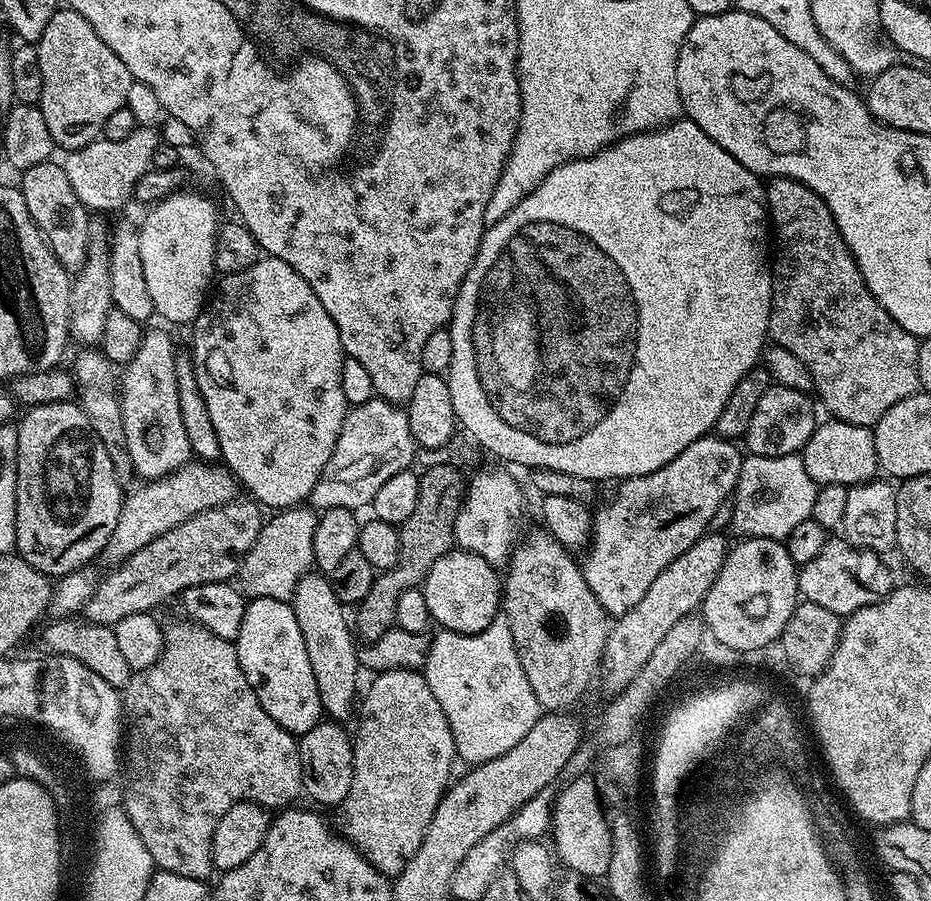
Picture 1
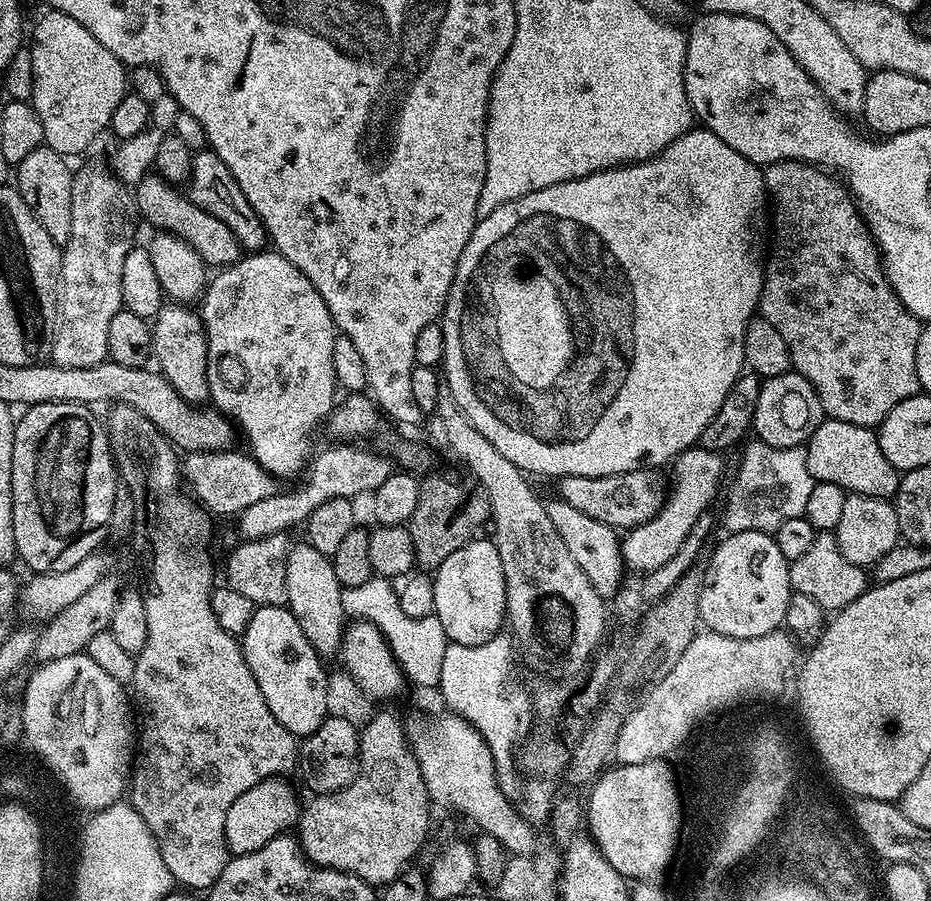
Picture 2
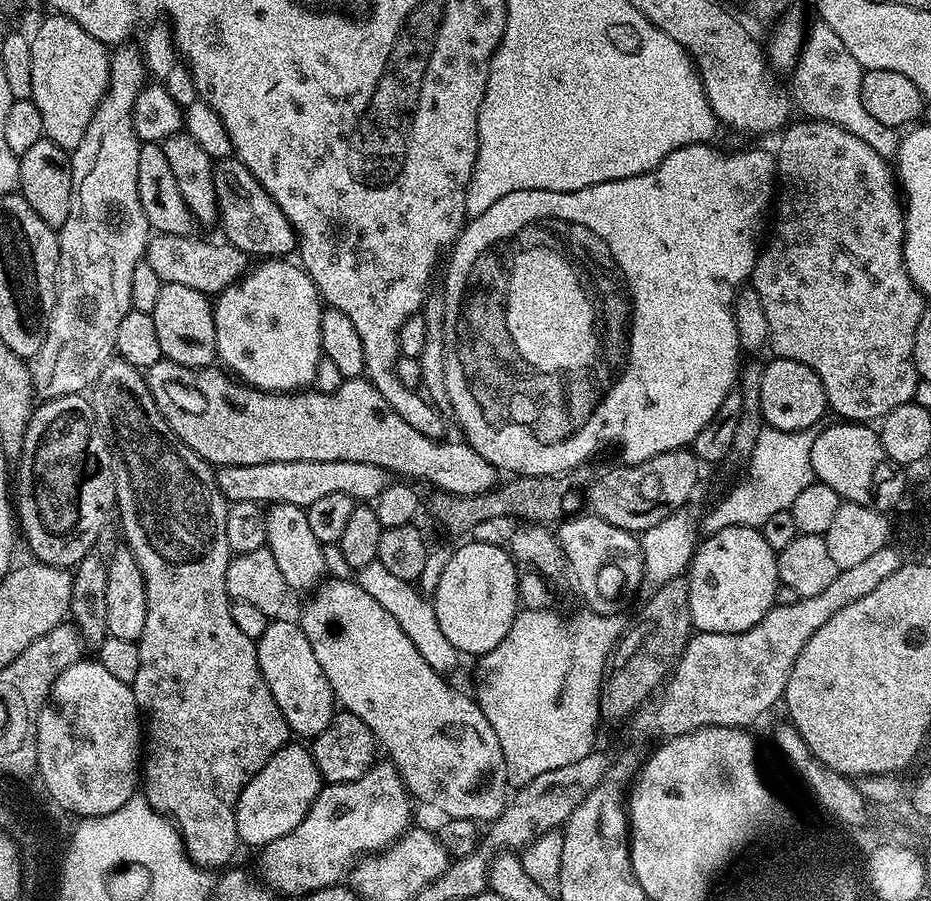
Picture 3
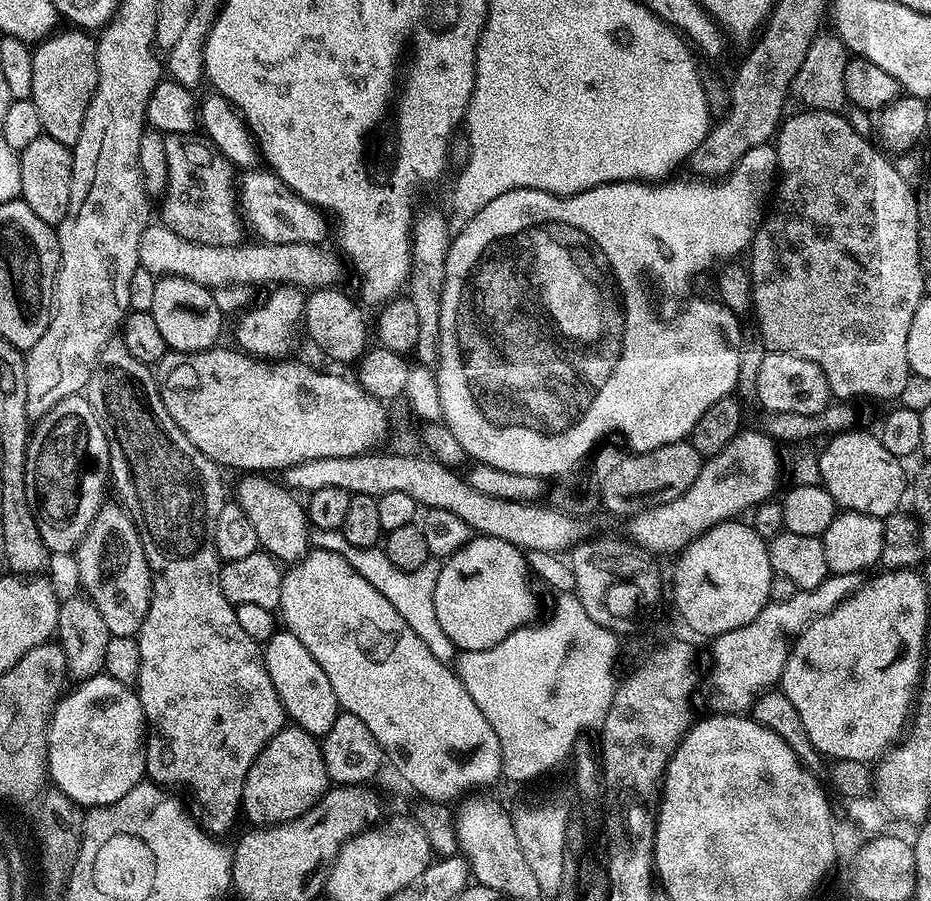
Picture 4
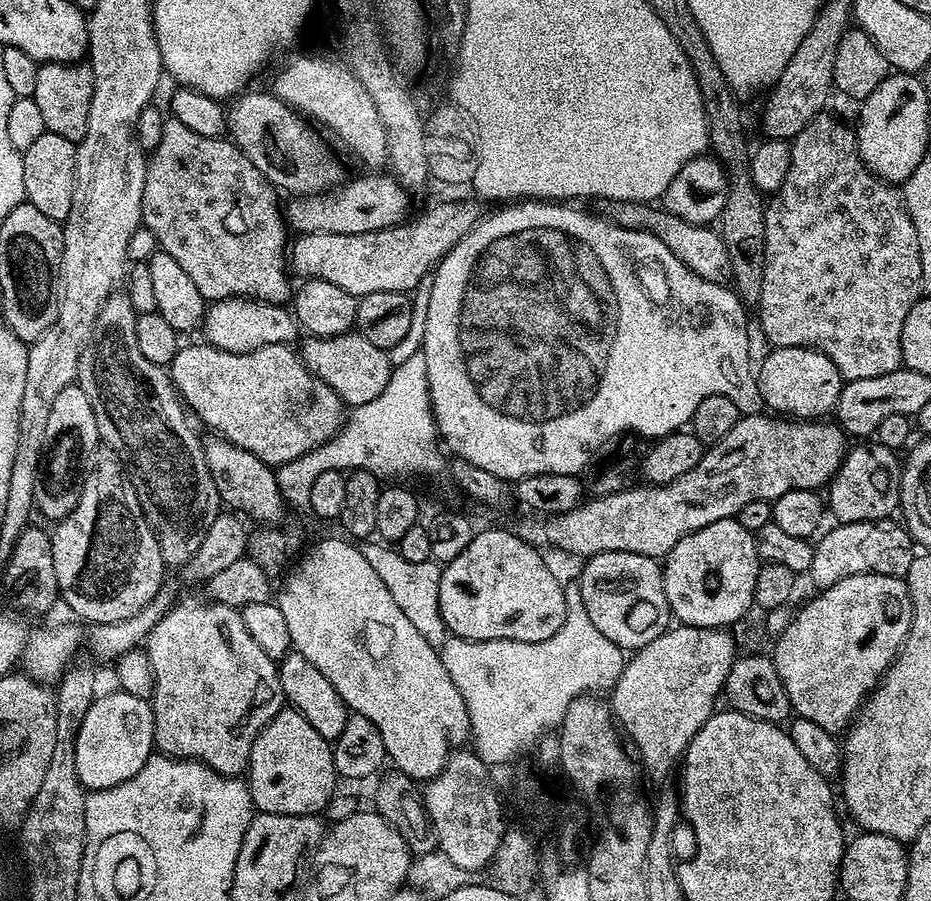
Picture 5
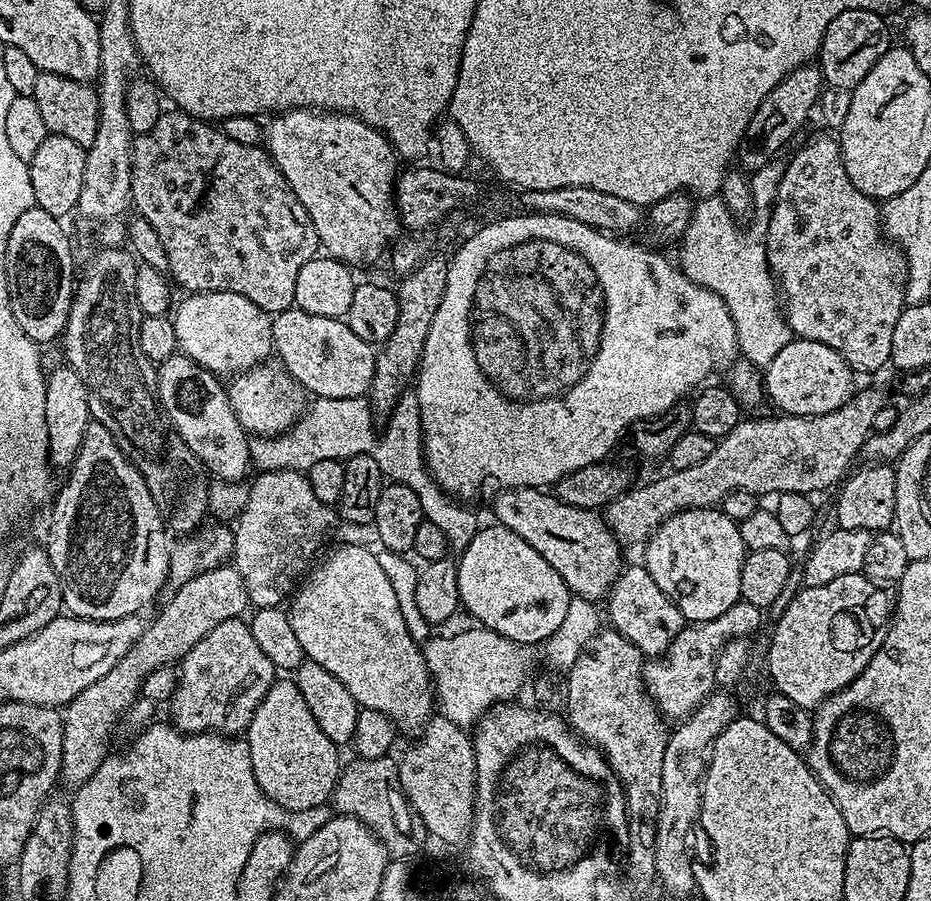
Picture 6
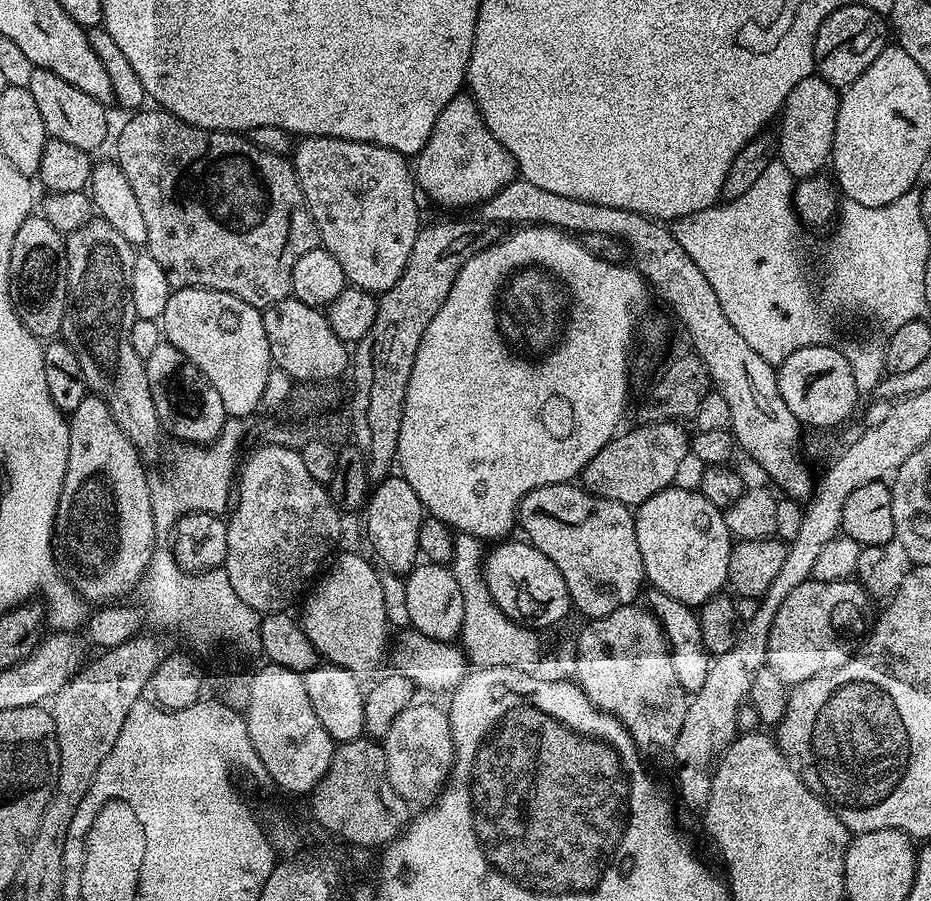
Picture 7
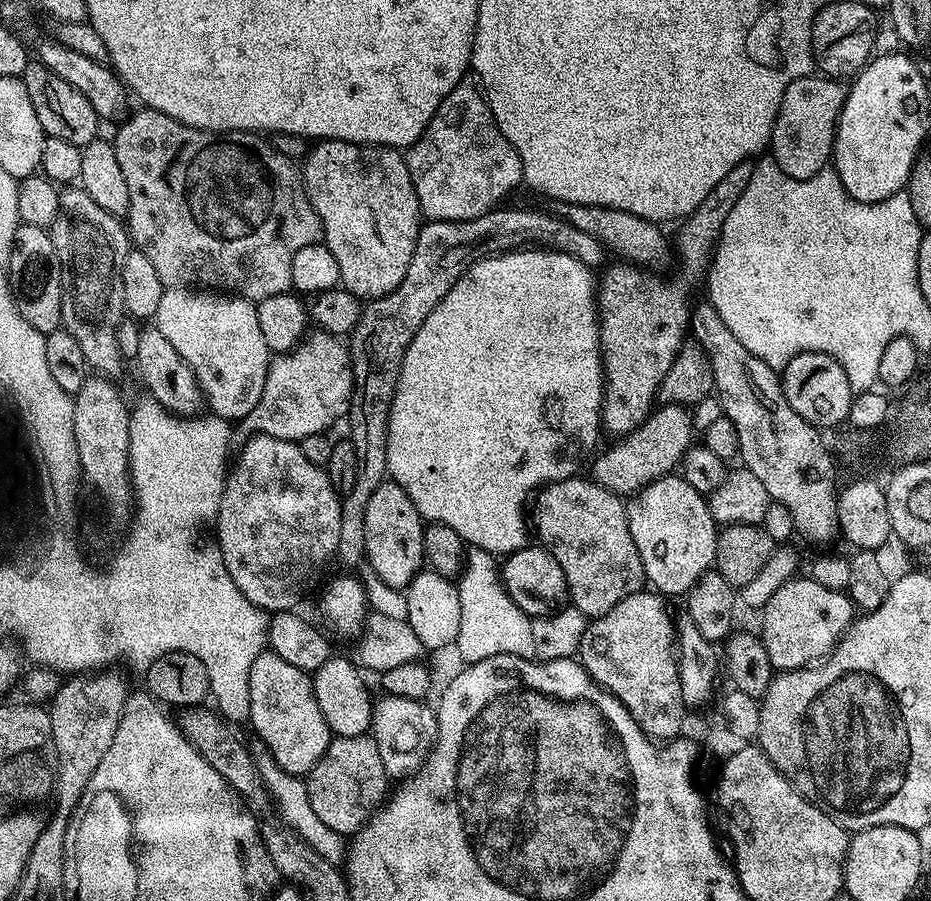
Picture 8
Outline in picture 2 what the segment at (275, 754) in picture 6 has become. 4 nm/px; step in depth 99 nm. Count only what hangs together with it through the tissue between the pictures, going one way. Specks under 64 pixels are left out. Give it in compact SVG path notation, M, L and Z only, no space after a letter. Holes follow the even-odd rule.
M284 778L263 780L258 786L250 786L246 794L238 797L234 806L226 813L226 846L232 856L254 854L254 850L262 850L266 842L276 836L283 836L297 827L302 816L302 800L296 797L294 789Z

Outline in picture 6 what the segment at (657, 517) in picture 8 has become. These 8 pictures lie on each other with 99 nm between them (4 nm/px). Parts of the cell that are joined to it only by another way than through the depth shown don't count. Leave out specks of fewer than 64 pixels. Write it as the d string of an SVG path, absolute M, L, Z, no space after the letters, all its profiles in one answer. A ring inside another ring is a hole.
M719 507L676 512L656 528L643 548L643 568L658 582L658 590L675 602L685 621L713 620L741 599L746 549L739 523Z

